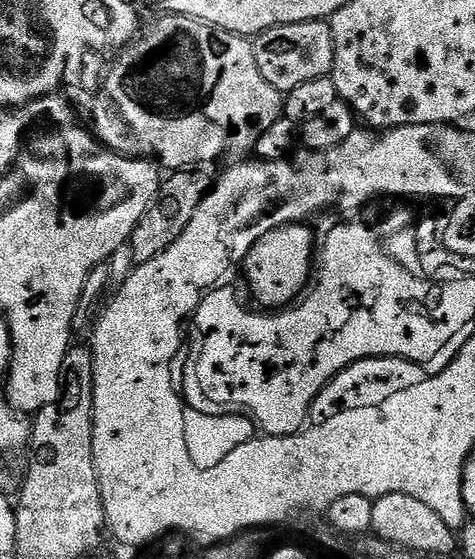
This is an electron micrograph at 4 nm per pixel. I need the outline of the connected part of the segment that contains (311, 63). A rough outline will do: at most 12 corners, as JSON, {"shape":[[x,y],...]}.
{"shape":[[323,20],[267,28],[254,62],[281,94],[329,75]]}

